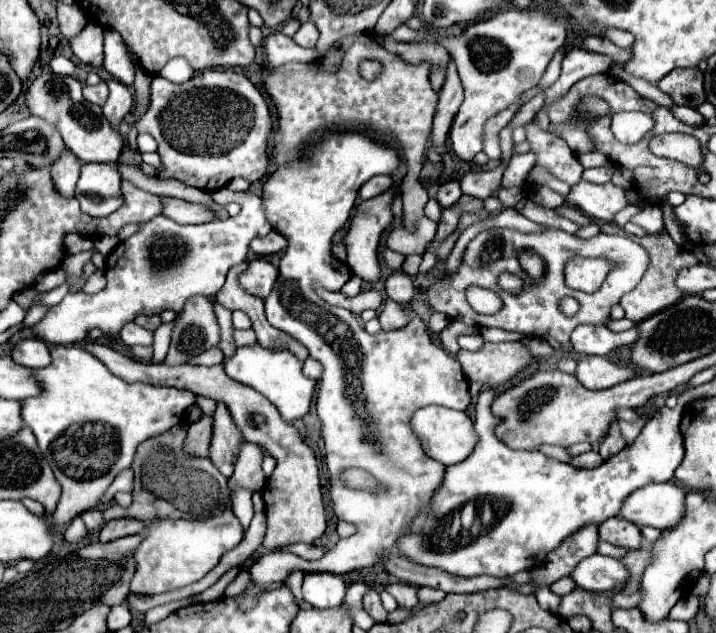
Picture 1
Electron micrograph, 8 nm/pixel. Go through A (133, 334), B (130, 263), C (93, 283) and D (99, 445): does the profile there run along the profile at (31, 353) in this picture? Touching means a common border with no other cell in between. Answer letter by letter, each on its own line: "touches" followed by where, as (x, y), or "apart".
A: apart
B: touches (40, 338)
C: apart
D: touches (47, 364)

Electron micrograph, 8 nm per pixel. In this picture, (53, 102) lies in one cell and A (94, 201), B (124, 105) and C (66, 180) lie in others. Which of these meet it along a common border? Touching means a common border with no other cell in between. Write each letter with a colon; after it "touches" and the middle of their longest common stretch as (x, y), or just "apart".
A: touches (101, 162)
B: touches (108, 121)
C: touches (73, 153)

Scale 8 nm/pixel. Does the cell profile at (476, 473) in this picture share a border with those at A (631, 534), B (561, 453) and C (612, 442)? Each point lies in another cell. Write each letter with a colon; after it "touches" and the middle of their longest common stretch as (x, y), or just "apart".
A: touches (607, 518)
B: touches (550, 457)
C: touches (616, 453)

